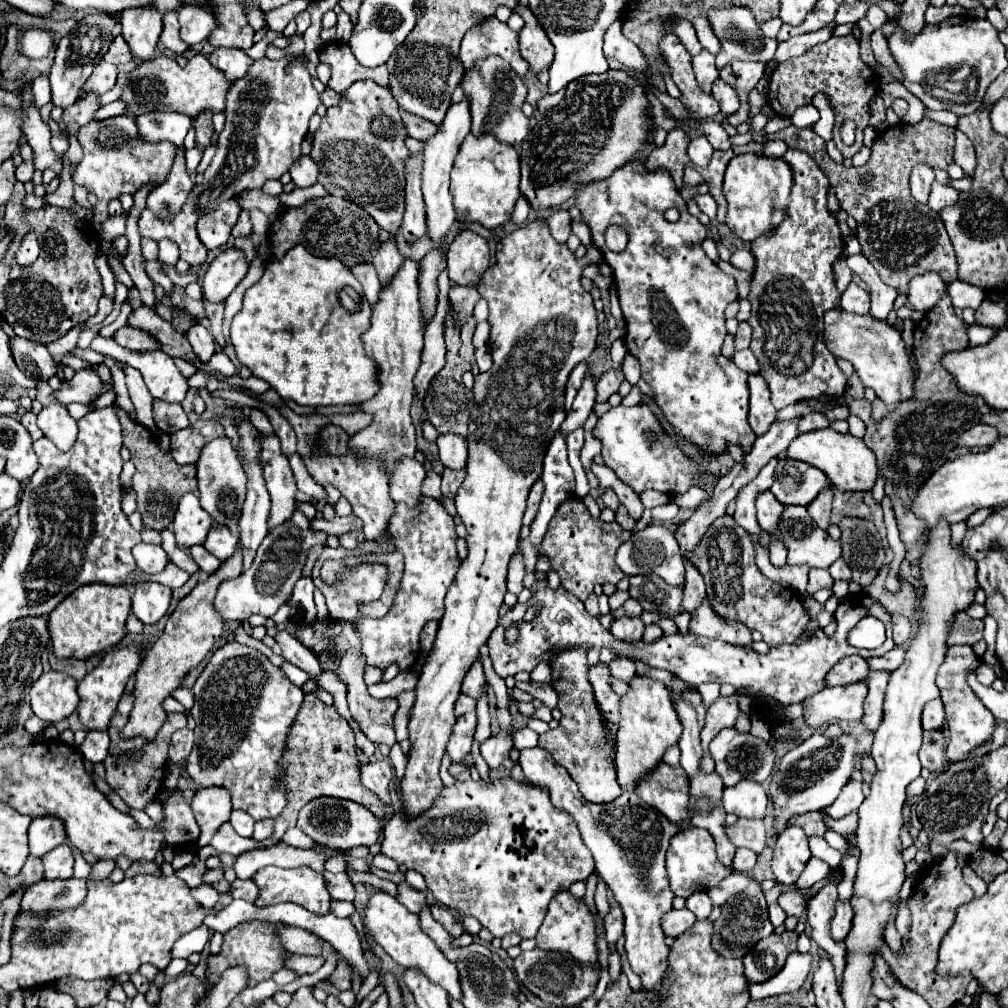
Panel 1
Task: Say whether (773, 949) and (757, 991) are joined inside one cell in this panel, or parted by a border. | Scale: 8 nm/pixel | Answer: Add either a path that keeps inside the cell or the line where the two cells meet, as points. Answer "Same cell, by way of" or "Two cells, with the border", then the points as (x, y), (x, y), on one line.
Two cells, with the border (750, 983), (762, 984), (776, 976), (783, 969), (787, 958), (797, 951)

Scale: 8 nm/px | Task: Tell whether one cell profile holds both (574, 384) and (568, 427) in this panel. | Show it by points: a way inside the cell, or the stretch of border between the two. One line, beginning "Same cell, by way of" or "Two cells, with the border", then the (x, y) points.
Two cells, with the border (568, 413), (569, 410), (571, 410), (572, 408), (574, 399), (577, 397), (578, 391), (581, 389), (586, 373), (589, 372)

